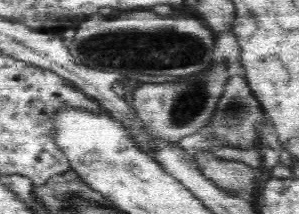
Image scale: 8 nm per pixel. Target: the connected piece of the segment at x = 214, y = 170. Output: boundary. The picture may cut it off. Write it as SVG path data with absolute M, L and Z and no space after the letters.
M201 153L197 157L199 172L225 191L251 191L255 185L255 170L243 162L215 159L211 153Z

